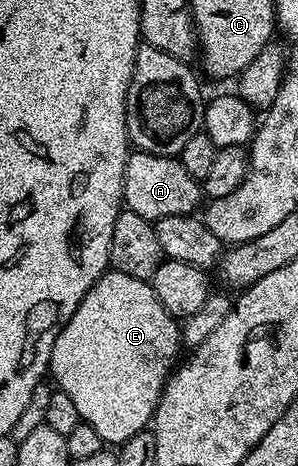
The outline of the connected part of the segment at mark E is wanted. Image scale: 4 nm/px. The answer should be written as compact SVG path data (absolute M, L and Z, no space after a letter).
M107 269L94 282L92 289L88 289L76 313L72 313L56 337L48 371L51 376L54 374L57 390L72 397L81 422L92 425L92 429L100 433L103 444L121 445L151 426L168 373L175 370L179 362L178 350L183 350L183 347L179 320L169 315L164 305L160 305L160 297L156 297L149 282Z

